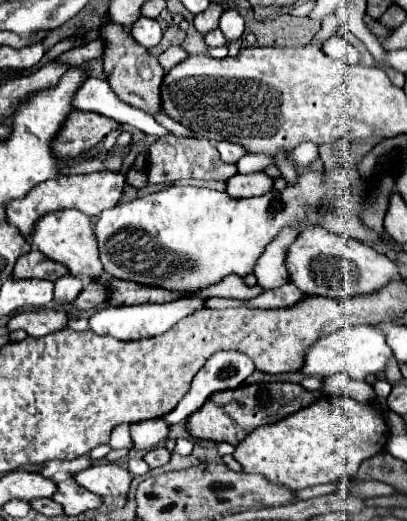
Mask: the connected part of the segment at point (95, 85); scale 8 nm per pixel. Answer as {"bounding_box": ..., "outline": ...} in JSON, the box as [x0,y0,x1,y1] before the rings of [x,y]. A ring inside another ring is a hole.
{"bounding_box":[71,78,171,136],"outline":[[[87,78],[75,92],[71,106],[75,110],[89,110],[89,112],[97,112],[103,114],[107,118],[117,120],[119,124],[127,124],[133,128],[143,130],[145,134],[151,136],[167,136],[171,134],[171,130],[167,130],[165,126],[161,126],[159,122],[155,122],[155,118],[139,108],[131,108],[129,104],[121,102],[115,92],[109,88],[109,82],[105,78],[97,80],[97,78]]]}

